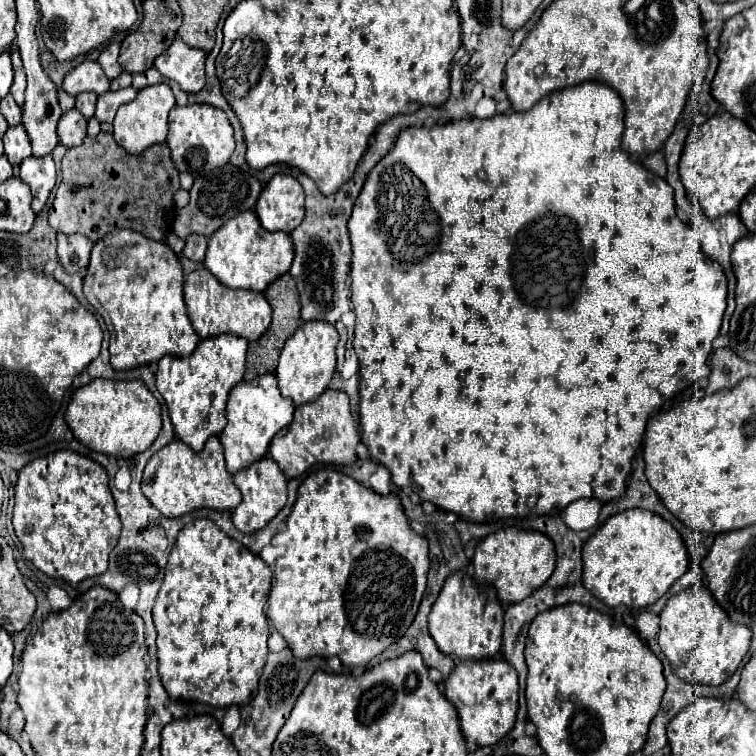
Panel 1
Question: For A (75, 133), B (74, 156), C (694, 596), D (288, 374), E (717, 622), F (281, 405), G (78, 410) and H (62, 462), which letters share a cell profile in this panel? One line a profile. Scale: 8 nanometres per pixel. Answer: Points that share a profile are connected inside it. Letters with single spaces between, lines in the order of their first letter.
A
B
C E
D
F
G
H

